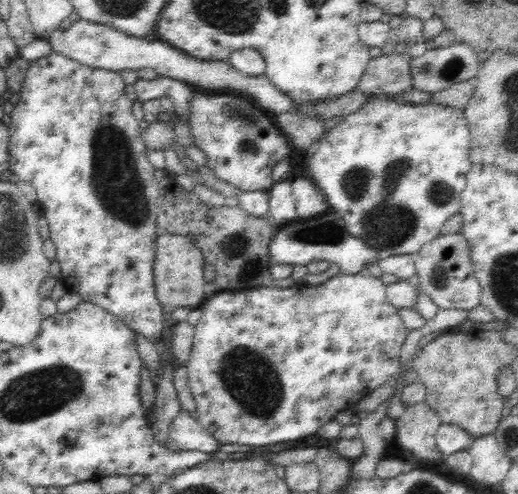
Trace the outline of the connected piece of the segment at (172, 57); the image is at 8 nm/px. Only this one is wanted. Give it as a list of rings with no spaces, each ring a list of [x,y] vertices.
[[[77,20],[72,22],[68,28],[57,27],[53,32],[47,32],[47,36],[38,36],[45,39],[51,46],[52,53],[69,57],[76,63],[86,67],[105,69],[108,71],[135,70],[139,72],[142,68],[153,68],[159,77],[169,77],[173,80],[184,82],[193,90],[205,91],[208,93],[235,93],[243,98],[251,100],[257,104],[261,110],[267,114],[277,114],[282,112],[299,111],[303,115],[317,117],[326,120],[341,117],[341,120],[359,109],[365,103],[373,99],[389,99],[397,103],[409,105],[426,105],[435,103],[432,93],[423,92],[415,88],[399,92],[399,94],[372,94],[359,91],[357,89],[347,92],[339,98],[327,98],[321,102],[305,102],[298,104],[289,98],[281,89],[277,88],[264,74],[259,76],[249,76],[231,68],[227,61],[211,62],[211,60],[197,60],[193,56],[174,48],[164,40],[147,42],[145,38],[129,36],[126,32],[113,28],[109,24],[91,22],[90,20]]]

